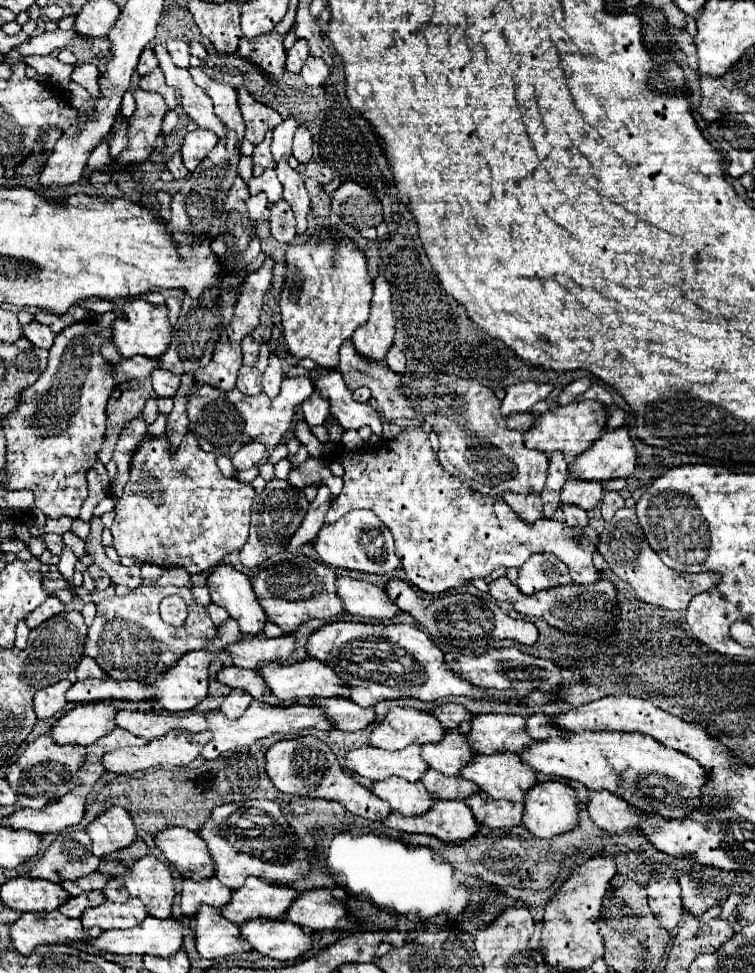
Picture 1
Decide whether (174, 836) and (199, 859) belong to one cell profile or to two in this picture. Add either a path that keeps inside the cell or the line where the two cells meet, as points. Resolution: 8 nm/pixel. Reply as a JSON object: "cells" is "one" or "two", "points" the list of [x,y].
{"cells":"one","points":[[182,850]]}

